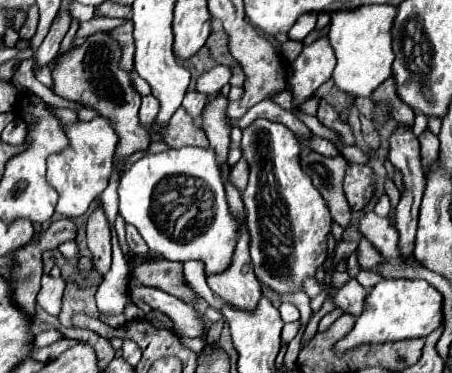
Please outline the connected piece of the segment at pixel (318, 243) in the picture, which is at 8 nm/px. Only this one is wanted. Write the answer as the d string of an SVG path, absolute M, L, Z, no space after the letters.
M255 120L243 130L241 140L243 156L249 164L249 184L243 192L243 202L247 210L247 230L251 234L251 260L255 266L255 276L269 288L285 292L301 292L301 282L313 276L315 270L325 262L327 256L327 234L331 230L331 214L321 198L319 190L313 186L309 176L301 168L301 142L283 124L271 120Z

